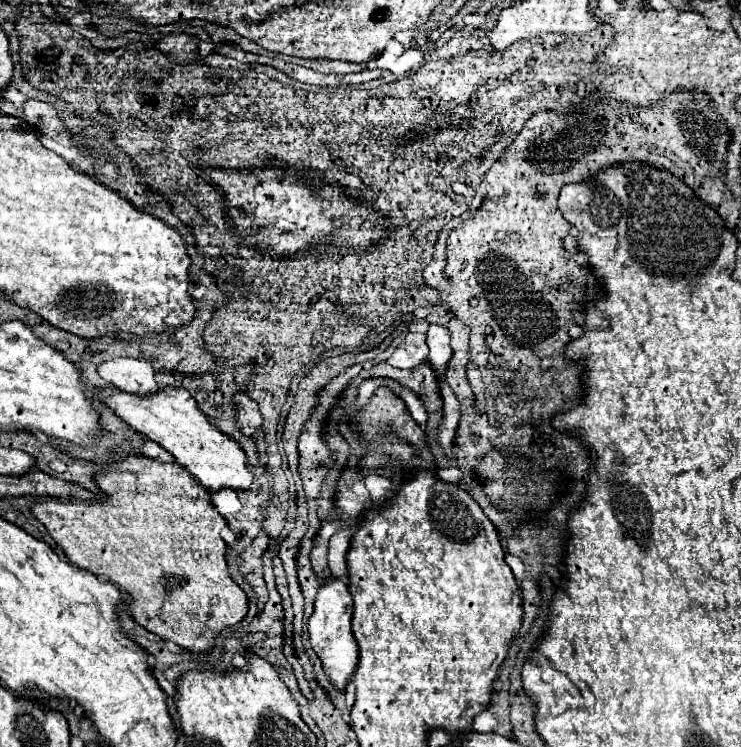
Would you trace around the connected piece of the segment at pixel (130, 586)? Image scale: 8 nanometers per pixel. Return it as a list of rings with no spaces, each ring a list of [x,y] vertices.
[[[130,456],[122,462],[116,462],[100,472],[96,472],[96,484],[100,486],[102,492],[108,494],[108,500],[102,502],[94,500],[94,502],[36,502],[32,506],[34,516],[48,528],[50,536],[56,540],[56,544],[64,550],[64,554],[70,558],[72,564],[76,564],[82,570],[90,570],[96,578],[116,584],[122,592],[128,594],[128,608],[130,614],[134,616],[134,620],[146,628],[148,632],[160,636],[162,640],[172,640],[178,646],[182,646],[188,652],[194,654],[202,654],[202,652],[210,652],[216,638],[220,636],[222,630],[226,630],[228,626],[236,626],[248,612],[248,596],[246,592],[232,580],[230,570],[228,570],[228,562],[226,562],[226,542],[222,540],[220,532],[226,526],[226,520],[218,514],[218,510],[214,510],[212,506],[212,498],[208,494],[208,490],[204,490],[204,486],[200,486],[200,482],[196,482],[196,478],[192,478],[192,474],[188,474],[188,470],[184,470],[180,464],[176,462],[160,462],[154,458],[140,458],[140,456]]]

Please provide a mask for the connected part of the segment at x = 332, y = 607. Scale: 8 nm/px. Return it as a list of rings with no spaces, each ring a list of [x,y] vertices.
[[[328,576],[328,578],[322,578],[322,582],[324,584],[318,588],[318,594],[316,594],[314,612],[308,620],[310,644],[312,644],[312,650],[320,656],[332,684],[336,688],[346,688],[346,684],[350,682],[350,674],[356,670],[356,664],[358,664],[358,646],[350,630],[352,596],[348,586],[340,578]]]

